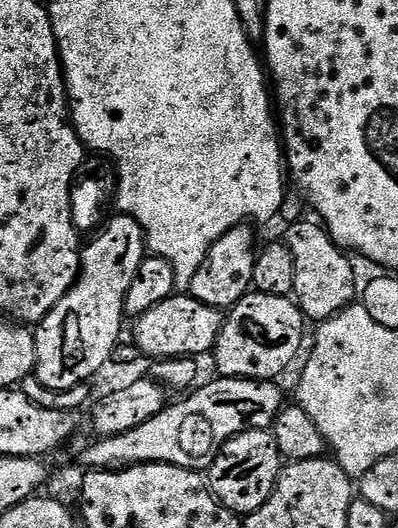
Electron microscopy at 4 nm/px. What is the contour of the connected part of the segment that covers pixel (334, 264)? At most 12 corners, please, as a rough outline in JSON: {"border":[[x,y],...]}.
{"border":[[319,220],[294,222],[295,300],[323,323],[357,300],[353,258]]}

